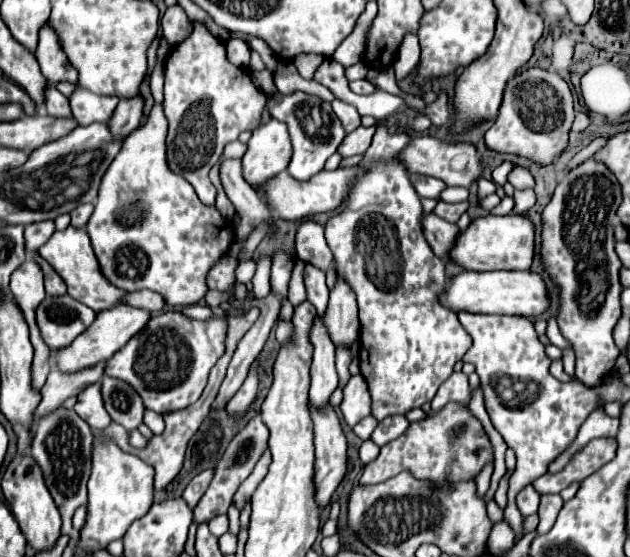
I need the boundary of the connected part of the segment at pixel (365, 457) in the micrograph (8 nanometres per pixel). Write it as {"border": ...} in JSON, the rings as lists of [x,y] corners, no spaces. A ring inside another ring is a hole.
{"border":[[[368,439],[364,441],[359,448],[358,457],[362,464],[366,465],[378,457],[378,451],[380,451],[380,447],[378,447],[378,445],[374,445],[372,440]],[[370,449],[372,449],[372,453],[370,453]]]}

